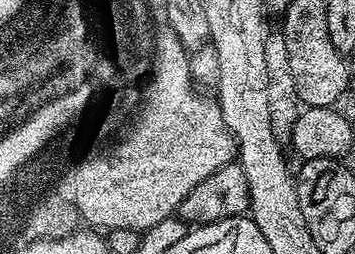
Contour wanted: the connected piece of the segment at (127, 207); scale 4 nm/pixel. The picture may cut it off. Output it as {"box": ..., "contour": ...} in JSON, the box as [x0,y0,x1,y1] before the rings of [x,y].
{"box":[77,45,237,232],"contour":[[[169,45],[165,46],[165,52],[161,58],[156,85],[153,86],[150,108],[145,114],[144,122],[141,122],[141,128],[116,153],[109,154],[100,161],[89,162],[89,165],[82,166],[77,175],[77,199],[85,217],[91,220],[90,227],[100,228],[105,232],[115,228],[144,232],[151,228],[151,224],[159,224],[159,220],[174,217],[180,211],[183,200],[187,200],[187,196],[191,196],[191,192],[195,192],[195,188],[199,188],[199,184],[203,184],[203,180],[207,180],[211,172],[219,172],[219,168],[234,161],[237,144],[225,123],[220,103],[210,95],[208,98],[205,95],[208,93],[202,92],[198,87],[189,85],[182,48]]]}

